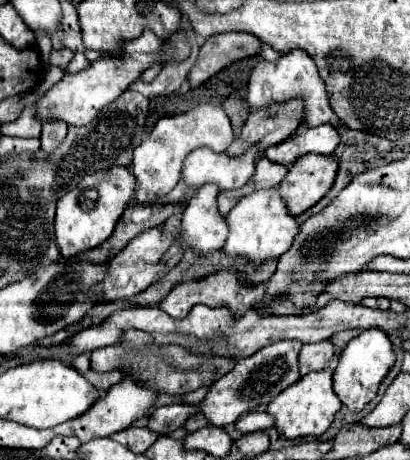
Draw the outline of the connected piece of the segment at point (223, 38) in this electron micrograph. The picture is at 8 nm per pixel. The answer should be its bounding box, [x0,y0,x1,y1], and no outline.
[188,33,262,87]

